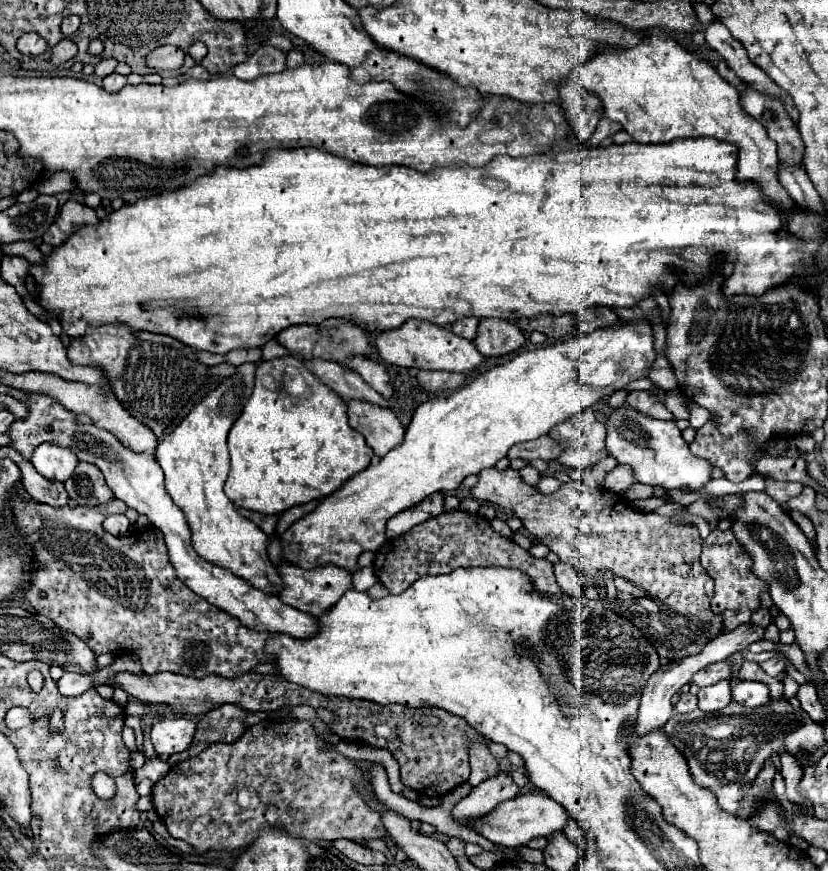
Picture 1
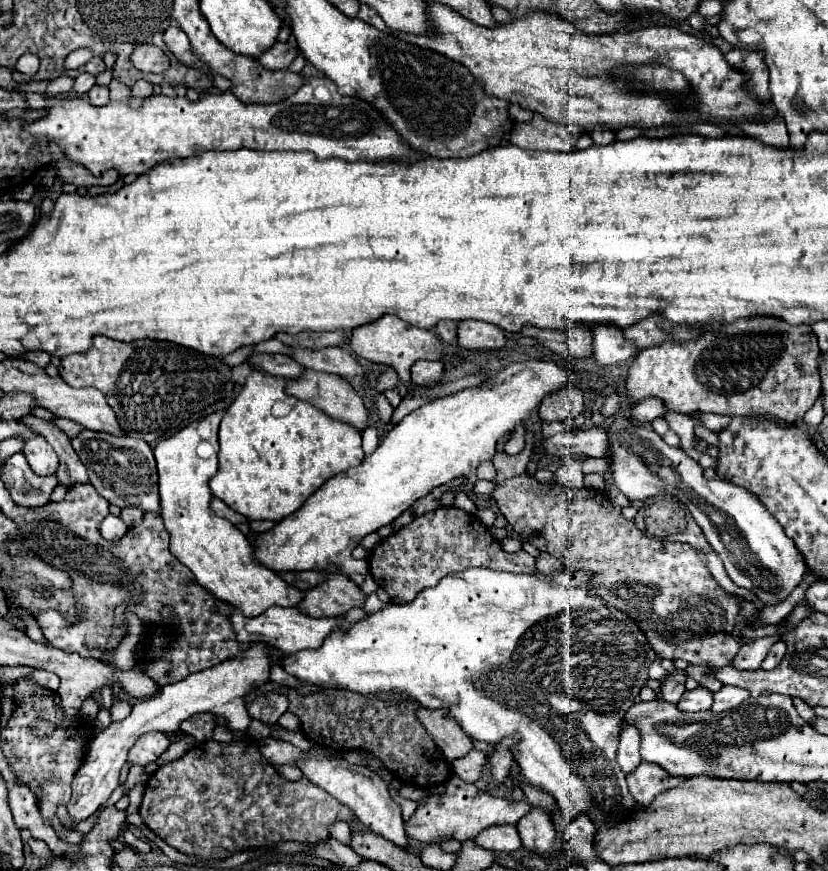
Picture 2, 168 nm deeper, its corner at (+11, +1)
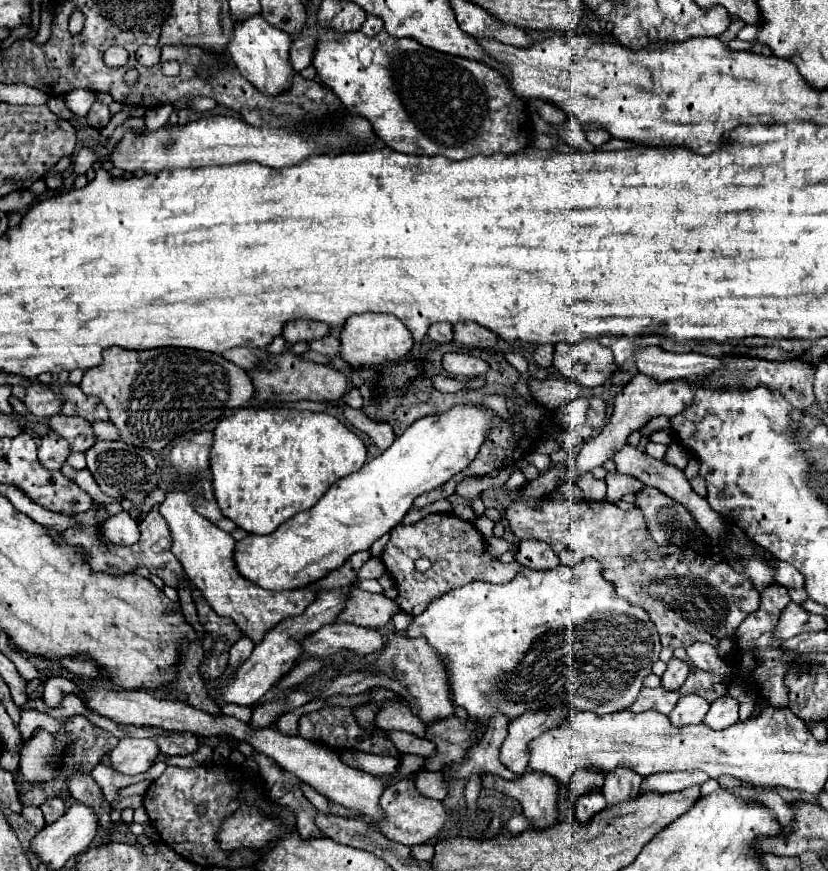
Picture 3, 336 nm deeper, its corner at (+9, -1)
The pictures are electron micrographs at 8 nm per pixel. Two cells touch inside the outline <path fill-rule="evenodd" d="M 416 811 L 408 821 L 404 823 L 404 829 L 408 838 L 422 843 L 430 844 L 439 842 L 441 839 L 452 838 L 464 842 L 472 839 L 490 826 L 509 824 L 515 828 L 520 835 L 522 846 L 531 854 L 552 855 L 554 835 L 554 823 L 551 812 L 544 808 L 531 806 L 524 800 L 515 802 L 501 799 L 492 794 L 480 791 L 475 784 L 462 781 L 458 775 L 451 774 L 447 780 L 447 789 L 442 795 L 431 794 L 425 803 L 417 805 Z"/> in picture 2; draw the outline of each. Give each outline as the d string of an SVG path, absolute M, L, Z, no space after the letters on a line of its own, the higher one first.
M451 774L447 780L447 789L442 795L431 794L425 803L417 805L416 811L408 821L404 823L404 829L408 838L422 843L430 844L441 839L452 838L464 842L472 839L490 826L509 824L517 825L522 816L530 812L531 804L524 800L515 802L501 799L492 794L480 791L475 784L462 781L458 775Z
M531 806L530 812L522 816L518 821L517 831L520 835L522 846L531 854L552 855L554 835L554 823L552 823L551 812L544 808Z

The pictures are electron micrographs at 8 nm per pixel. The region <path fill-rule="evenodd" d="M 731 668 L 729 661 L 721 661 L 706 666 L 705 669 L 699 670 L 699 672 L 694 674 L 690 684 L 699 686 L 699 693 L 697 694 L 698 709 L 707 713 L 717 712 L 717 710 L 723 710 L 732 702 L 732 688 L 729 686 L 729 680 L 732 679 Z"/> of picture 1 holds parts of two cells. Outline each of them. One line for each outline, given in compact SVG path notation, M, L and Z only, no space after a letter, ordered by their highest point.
M721 661L716 664L706 666L705 669L699 670L691 678L690 684L696 684L699 688L713 685L720 680L731 680L732 670L729 661Z
M720 680L713 685L699 688L697 698L698 709L707 713L717 712L732 702L732 688L729 686L729 681Z

